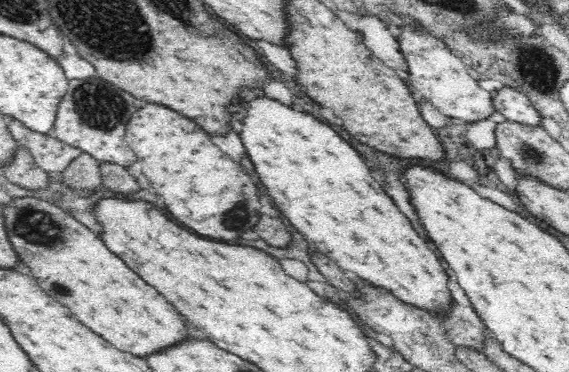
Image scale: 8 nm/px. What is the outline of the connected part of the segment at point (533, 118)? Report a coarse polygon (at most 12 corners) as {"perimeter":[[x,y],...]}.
{"perimeter":[[521,91],[491,92],[506,120],[541,126],[542,113]]}

